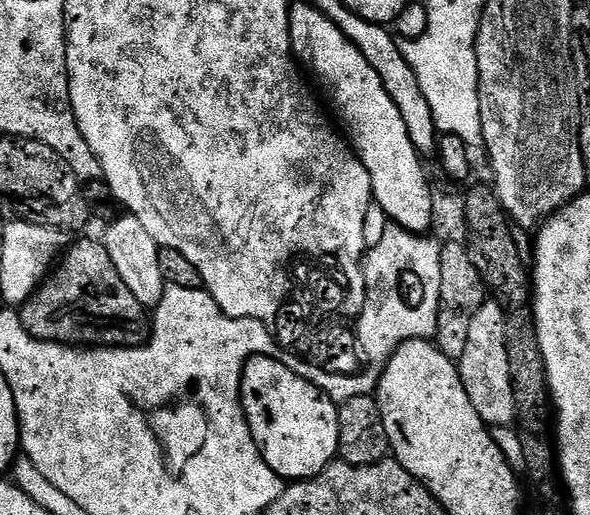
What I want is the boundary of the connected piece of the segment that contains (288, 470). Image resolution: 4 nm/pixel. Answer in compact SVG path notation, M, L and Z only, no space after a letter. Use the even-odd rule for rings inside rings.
M261 354L247 360L242 373L242 410L268 468L283 480L311 478L335 461L338 406L319 386L285 366L281 357Z

